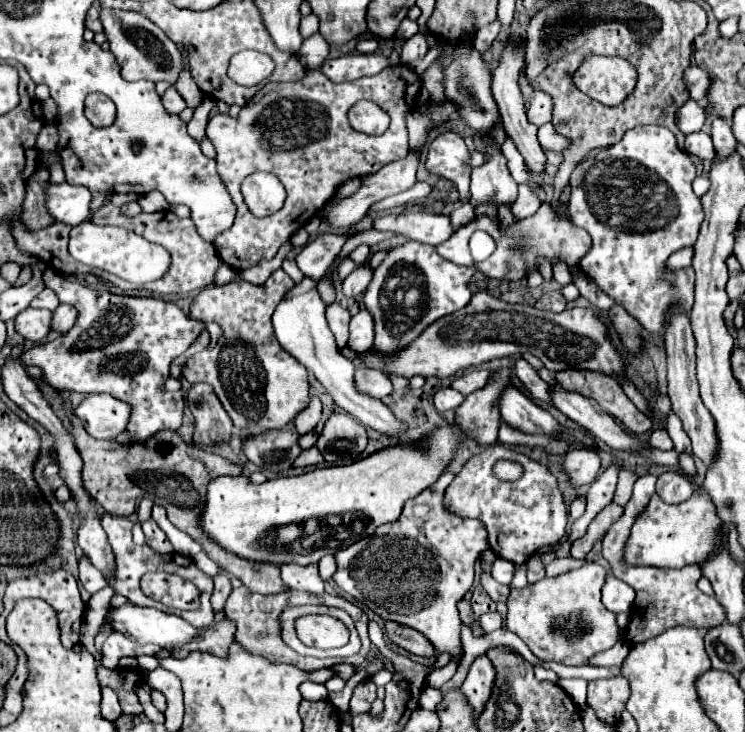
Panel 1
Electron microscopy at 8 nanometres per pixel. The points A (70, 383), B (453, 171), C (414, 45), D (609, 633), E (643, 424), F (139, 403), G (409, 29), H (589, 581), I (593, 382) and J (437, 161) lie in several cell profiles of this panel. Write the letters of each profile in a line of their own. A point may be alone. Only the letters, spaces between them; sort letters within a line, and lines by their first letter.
A F
B J
C
D H
E I
G

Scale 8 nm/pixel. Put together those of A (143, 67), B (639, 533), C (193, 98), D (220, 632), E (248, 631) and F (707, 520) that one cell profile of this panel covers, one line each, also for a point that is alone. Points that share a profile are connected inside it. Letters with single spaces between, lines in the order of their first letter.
A
B F
C
D
E

